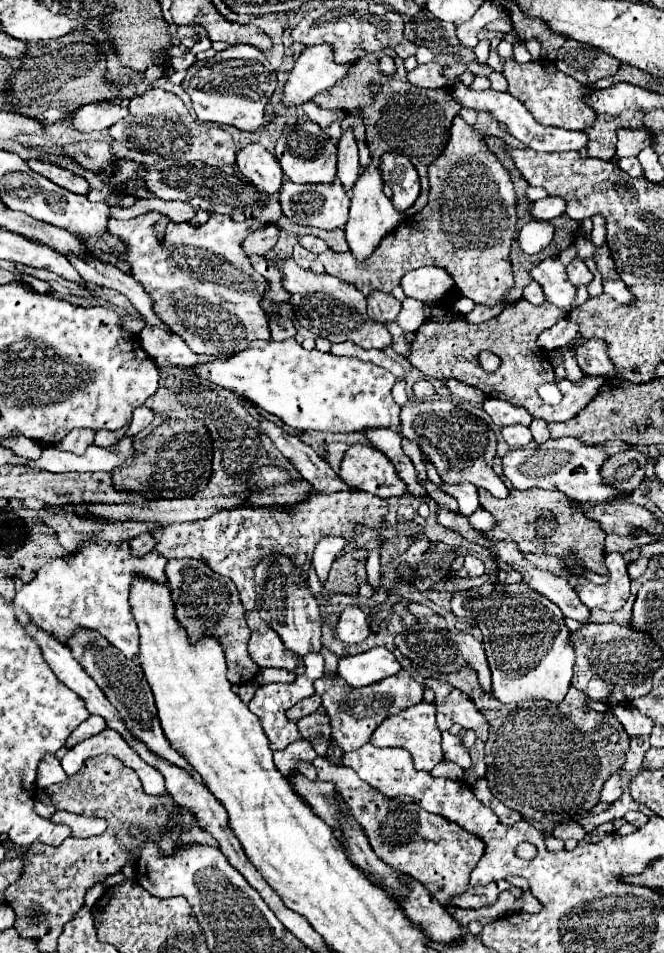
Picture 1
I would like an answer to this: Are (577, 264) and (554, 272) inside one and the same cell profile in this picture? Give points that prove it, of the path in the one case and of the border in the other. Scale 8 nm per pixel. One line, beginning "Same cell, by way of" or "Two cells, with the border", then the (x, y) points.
Two cells, with the border (565, 265), (565, 269), (568, 278), (570, 279), (570, 282), (572, 282), (572, 284), (575, 284), (577, 287)

